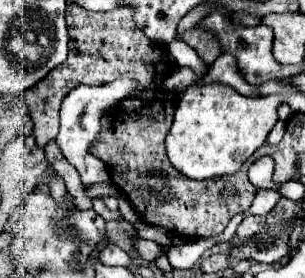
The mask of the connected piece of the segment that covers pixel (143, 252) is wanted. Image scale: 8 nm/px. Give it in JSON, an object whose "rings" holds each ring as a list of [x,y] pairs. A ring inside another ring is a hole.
{"rings":[[[134,240],[132,242],[132,246],[134,246],[134,250],[138,252],[138,256],[144,260],[144,262],[154,262],[156,260],[156,256],[160,254],[160,252],[166,252],[168,248],[162,248],[160,244],[156,244],[156,242],[150,242],[150,240]]]}

